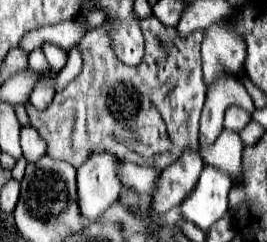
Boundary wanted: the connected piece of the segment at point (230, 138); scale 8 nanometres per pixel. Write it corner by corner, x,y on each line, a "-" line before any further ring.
224,129
224,133
216,139
212,149
200,149
200,157
204,165
212,165
224,171
232,181
238,181
242,175
242,141
238,133

